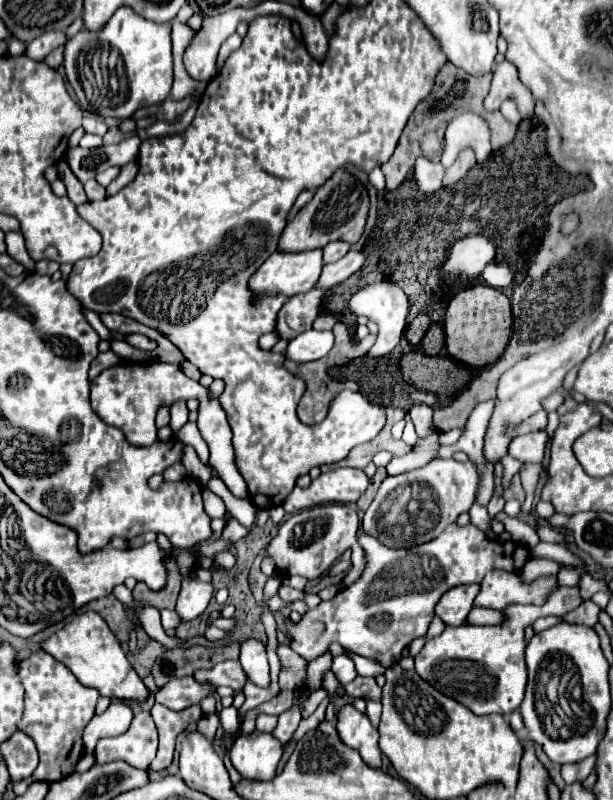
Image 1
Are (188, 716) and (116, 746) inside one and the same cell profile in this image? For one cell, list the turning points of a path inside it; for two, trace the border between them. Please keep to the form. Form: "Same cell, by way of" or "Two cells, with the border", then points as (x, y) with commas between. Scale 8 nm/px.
Two cells, with the border (149, 770), (152, 761), (155, 759), (157, 748), (159, 745), (159, 735), (152, 715)

